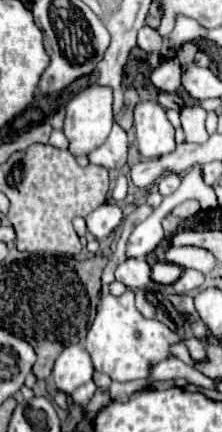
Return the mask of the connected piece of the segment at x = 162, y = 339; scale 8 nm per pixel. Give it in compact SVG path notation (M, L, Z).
M127 290L123 296L103 296L99 302L97 316L91 324L91 330L87 332L87 338L83 342L85 350L89 352L93 366L97 372L105 372L111 376L111 380L117 382L127 382L127 380L137 380L145 378L149 374L149 364L159 362L169 354L169 344L173 342L185 342L189 346L191 358L201 360L205 356L205 346L203 342L191 338L191 340L181 340L175 332L171 332L165 324L159 320L147 320L139 314L135 308L135 296L131 290Z

